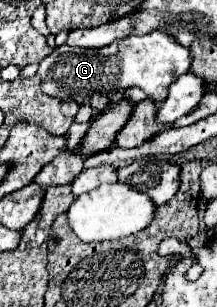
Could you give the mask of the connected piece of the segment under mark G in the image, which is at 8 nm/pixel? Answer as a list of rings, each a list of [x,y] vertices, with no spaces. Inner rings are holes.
[[[162,30],[144,34],[144,36],[126,36],[122,40],[114,40],[112,44],[100,50],[84,50],[72,48],[68,44],[56,46],[52,54],[48,54],[40,66],[38,76],[42,80],[42,92],[58,98],[72,100],[74,96],[94,96],[104,94],[110,96],[116,90],[138,86],[146,92],[148,98],[156,102],[164,102],[168,96],[168,86],[190,70],[190,54],[188,48],[180,46]]]

